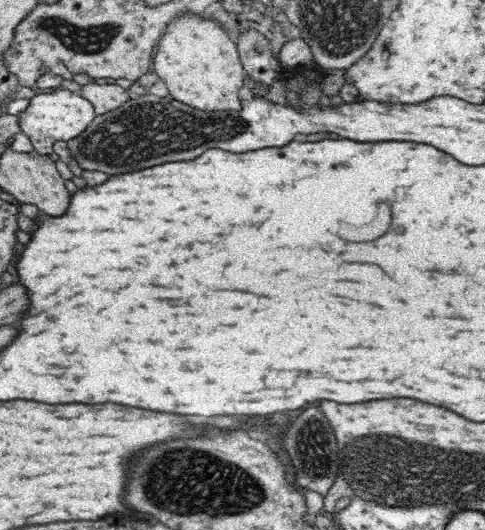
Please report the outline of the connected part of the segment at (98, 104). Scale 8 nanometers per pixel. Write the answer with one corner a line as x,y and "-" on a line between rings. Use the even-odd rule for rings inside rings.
94,81
81,86
80,95
92,103
97,115
114,110
129,99
126,89
116,83
102,84

